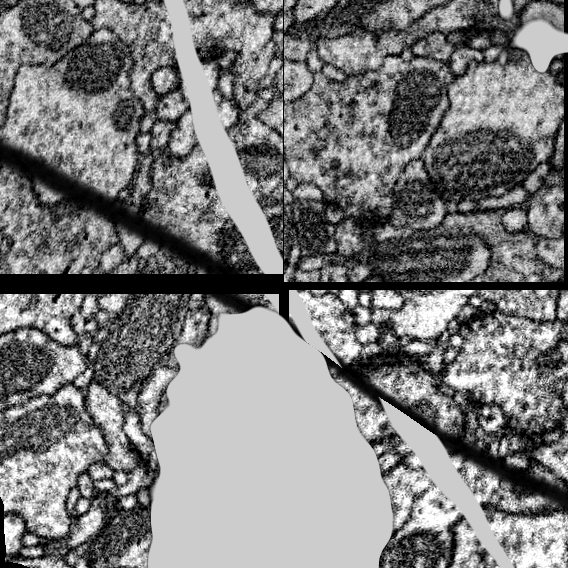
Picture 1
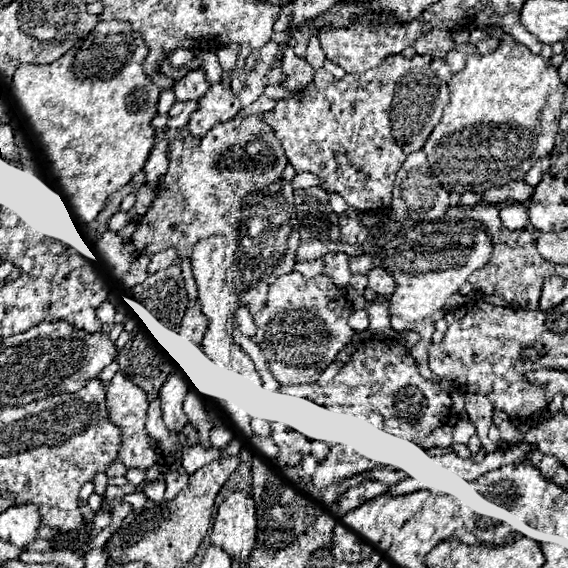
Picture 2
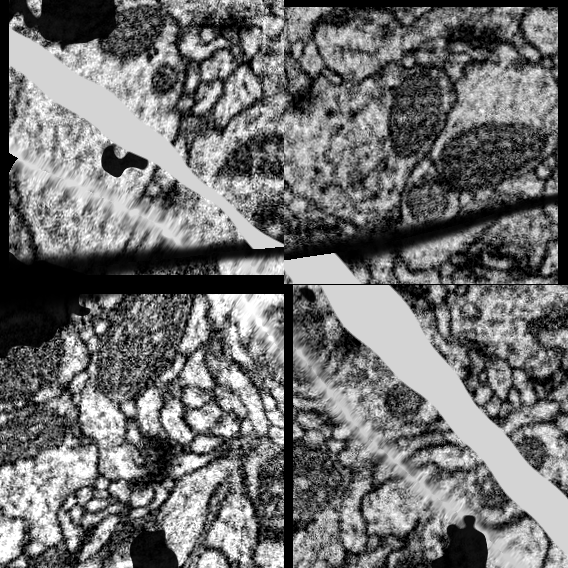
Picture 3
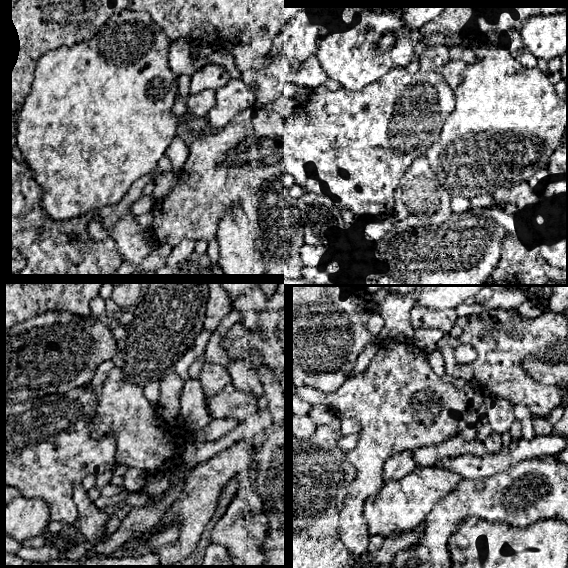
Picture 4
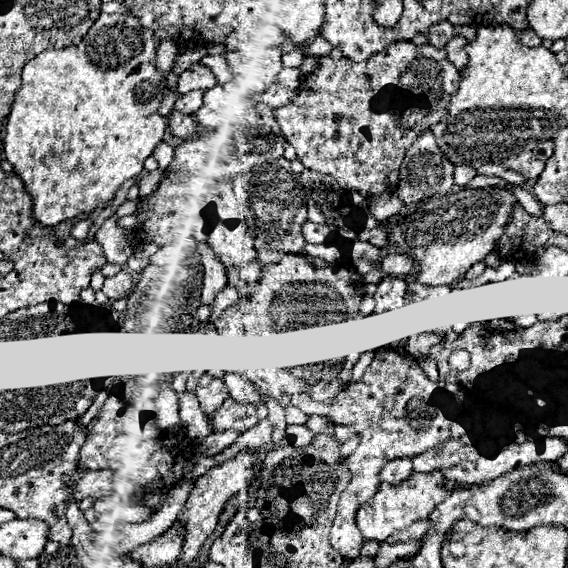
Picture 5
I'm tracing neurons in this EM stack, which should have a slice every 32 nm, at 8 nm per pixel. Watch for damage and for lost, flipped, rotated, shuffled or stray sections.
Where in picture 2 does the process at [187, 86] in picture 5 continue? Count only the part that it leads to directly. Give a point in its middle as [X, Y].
[192, 87]

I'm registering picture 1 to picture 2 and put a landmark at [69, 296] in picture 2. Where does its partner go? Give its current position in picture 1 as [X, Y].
[45, 299]

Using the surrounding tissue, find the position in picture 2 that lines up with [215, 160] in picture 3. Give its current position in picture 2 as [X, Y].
[196, 163]

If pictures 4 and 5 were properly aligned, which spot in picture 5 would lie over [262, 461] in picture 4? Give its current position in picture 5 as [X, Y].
[260, 476]

